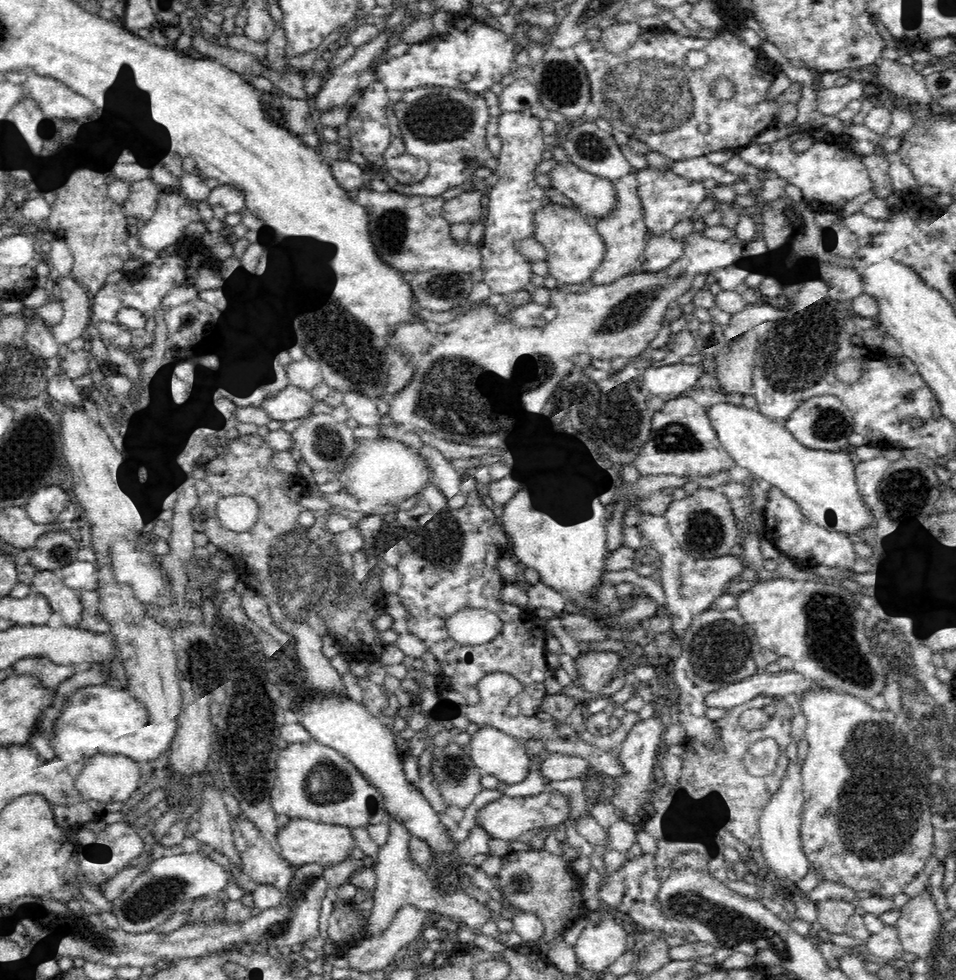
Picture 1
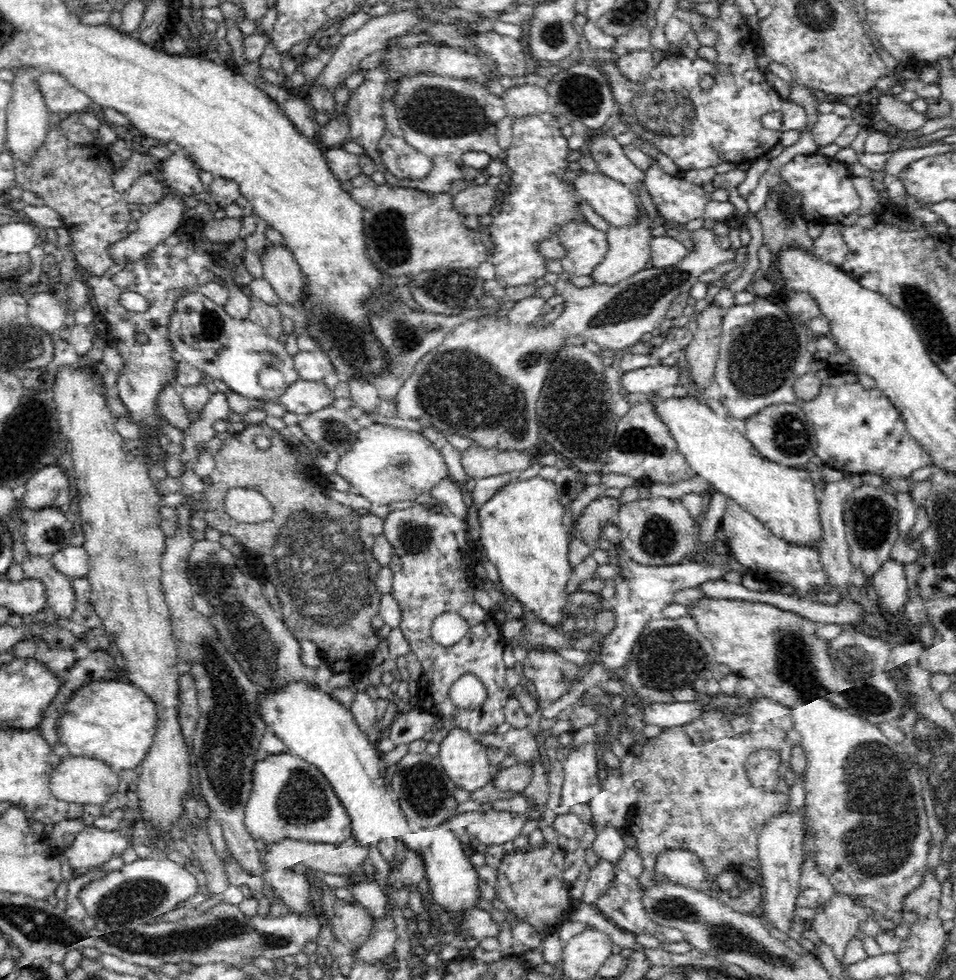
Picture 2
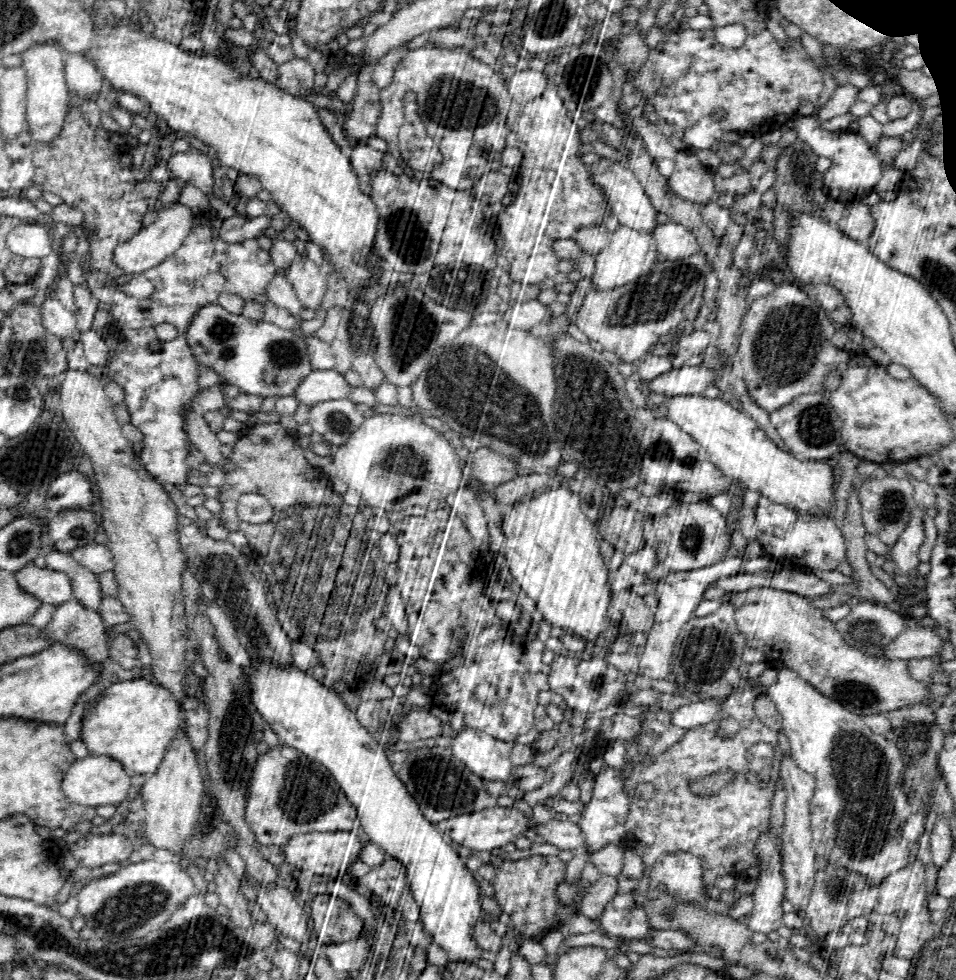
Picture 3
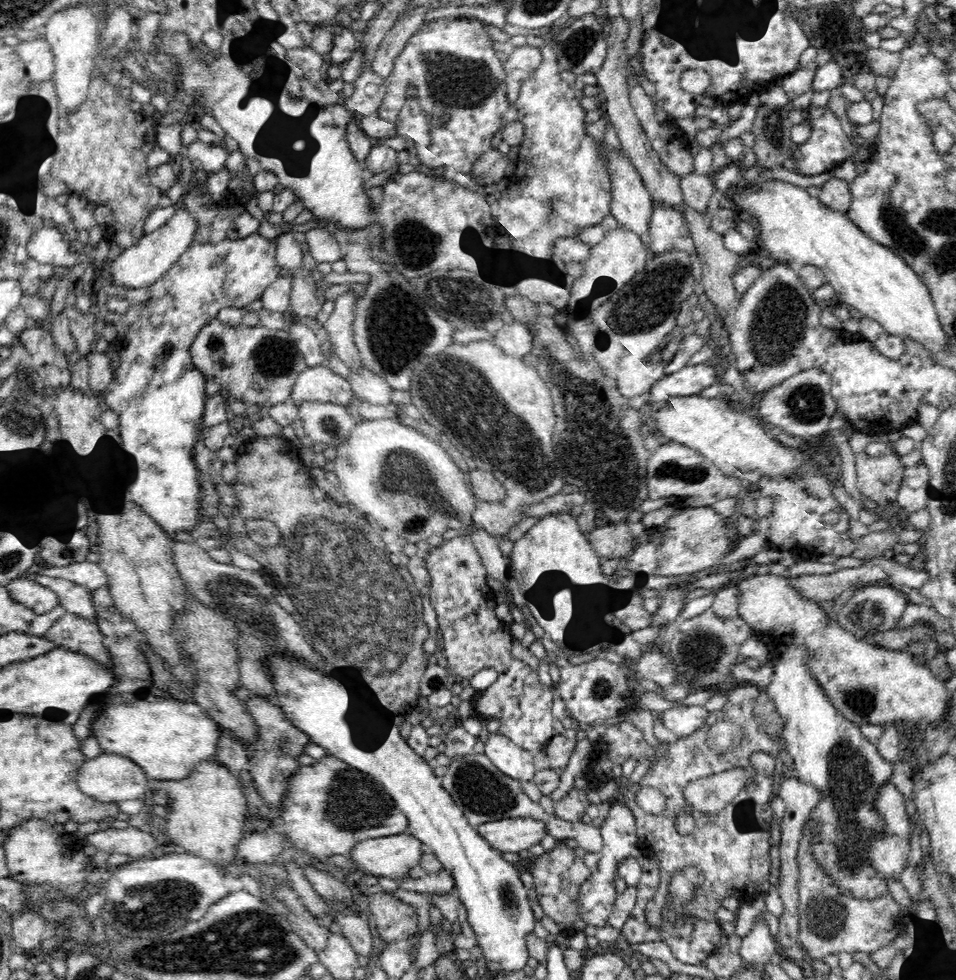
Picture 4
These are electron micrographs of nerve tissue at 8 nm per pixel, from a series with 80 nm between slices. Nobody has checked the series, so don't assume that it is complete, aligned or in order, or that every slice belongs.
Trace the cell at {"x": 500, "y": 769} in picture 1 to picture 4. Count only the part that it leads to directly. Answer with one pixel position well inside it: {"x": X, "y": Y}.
{"x": 516, "y": 764}

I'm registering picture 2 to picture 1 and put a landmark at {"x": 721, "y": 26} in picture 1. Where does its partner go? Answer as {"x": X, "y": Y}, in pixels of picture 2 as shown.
{"x": 731, "y": 50}

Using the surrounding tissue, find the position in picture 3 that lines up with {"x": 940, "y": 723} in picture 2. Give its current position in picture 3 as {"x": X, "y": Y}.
{"x": 920, "y": 710}

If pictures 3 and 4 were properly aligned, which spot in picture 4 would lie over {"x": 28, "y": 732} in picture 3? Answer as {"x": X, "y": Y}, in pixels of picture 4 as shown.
{"x": 31, "y": 736}

